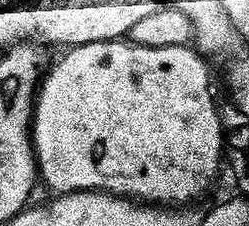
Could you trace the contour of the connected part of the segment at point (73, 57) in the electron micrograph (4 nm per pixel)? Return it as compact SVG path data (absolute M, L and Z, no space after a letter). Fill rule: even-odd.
M121 39L119 41L103 41L102 43L86 43L85 45L74 45L67 50L68 53L52 70L43 74L42 80L36 91L36 100L32 107L32 149L36 152L36 168L38 170L38 177L41 182L48 187L53 194L59 195L61 193L80 193L84 189L95 189L98 193L115 193L117 197L127 197L135 199L141 203L155 203L160 207L184 207L192 201L195 197L200 197L212 185L212 180L216 177L216 172L220 169L220 161L222 165L222 158L226 153L225 134L226 125L220 122L220 109L216 106L216 97L212 94L212 73L208 70L209 62L196 51L195 48L183 45L182 47L142 47L135 45L132 41Z

